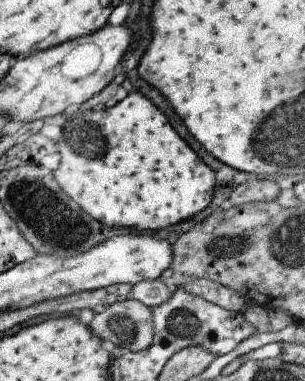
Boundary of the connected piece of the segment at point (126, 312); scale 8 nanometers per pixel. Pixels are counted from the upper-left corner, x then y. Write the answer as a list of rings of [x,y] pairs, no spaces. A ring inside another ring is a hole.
[[[137,299],[113,303],[105,310],[104,307],[92,308],[96,313],[90,323],[92,333],[128,352],[151,347],[155,335],[154,309]]]

